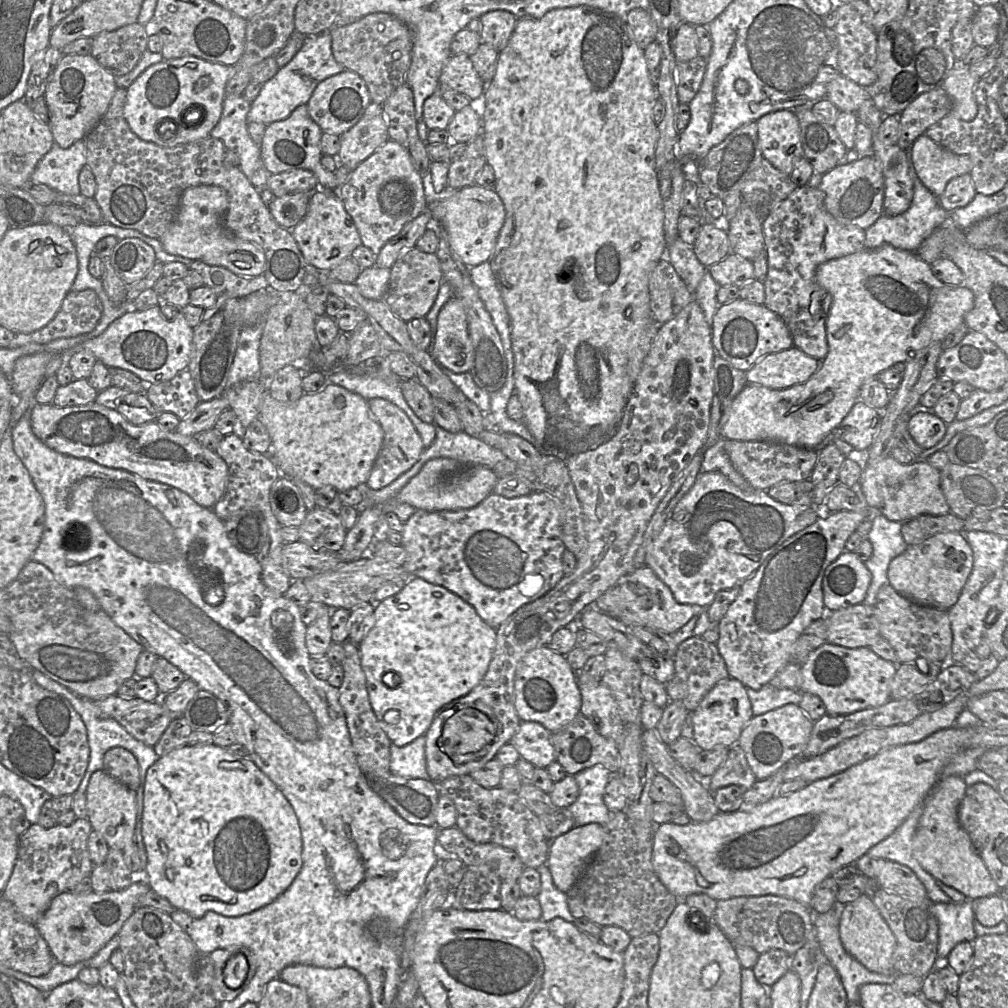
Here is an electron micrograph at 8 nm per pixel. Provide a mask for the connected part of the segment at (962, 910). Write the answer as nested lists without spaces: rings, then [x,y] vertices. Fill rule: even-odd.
[[[965,900],[961,903],[934,903],[932,905],[932,912],[938,920],[938,960],[944,960],[947,963],[947,958],[954,947],[963,941],[973,942],[977,937],[974,930],[975,913],[973,907],[973,900]]]

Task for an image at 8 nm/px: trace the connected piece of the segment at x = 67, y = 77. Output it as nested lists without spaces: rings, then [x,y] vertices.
[[[91,54],[63,55],[44,95],[49,110],[48,125],[56,144],[67,149],[88,136],[108,110],[118,88],[115,79]]]

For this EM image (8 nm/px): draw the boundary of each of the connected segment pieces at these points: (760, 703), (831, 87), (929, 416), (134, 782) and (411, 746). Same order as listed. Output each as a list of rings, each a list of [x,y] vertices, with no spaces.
[[[770,683],[765,684],[758,690],[746,687],[746,692],[750,699],[754,716],[790,703],[798,705],[802,700],[802,693],[799,690],[779,689]]]
[[[838,76],[829,82],[826,99],[840,112],[855,114],[859,107],[871,98],[865,88],[843,76]]]
[[[918,406],[908,421],[912,439],[922,448],[930,449],[942,440],[947,424],[930,409]]]
[[[123,747],[109,749],[104,755],[103,770],[128,788],[137,791],[140,784],[139,764],[129,750]]]
[[[425,735],[403,747],[391,743],[390,769],[392,773],[407,778],[429,779],[426,768],[425,743]]]

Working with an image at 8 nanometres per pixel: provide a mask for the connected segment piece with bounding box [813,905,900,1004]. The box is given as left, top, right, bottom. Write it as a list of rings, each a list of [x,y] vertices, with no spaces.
[[[840,905],[824,914],[813,915],[815,935],[820,948],[837,971],[847,995],[848,1004],[859,1003],[859,989],[864,984],[893,984],[898,973],[884,975],[868,970],[852,957],[843,947],[840,939]]]

